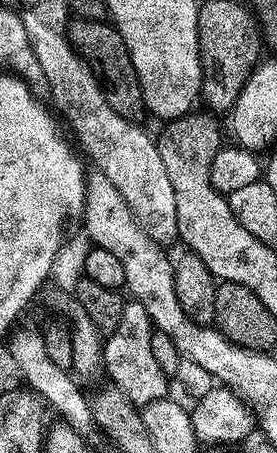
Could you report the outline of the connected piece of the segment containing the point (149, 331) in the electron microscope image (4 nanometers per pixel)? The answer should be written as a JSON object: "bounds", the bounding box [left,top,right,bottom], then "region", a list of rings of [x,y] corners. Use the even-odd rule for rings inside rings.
{"bounds":[103,301,168,405],"region":[[[133,301],[124,302],[124,313],[120,313],[120,325],[116,325],[116,329],[112,334],[105,336],[105,347],[103,349],[104,361],[106,362],[106,375],[108,379],[114,382],[113,386],[123,395],[128,397],[131,403],[141,405],[143,403],[151,403],[157,399],[167,398],[166,383],[168,377],[164,373],[160,373],[160,365],[156,365],[156,356],[152,354],[152,337],[154,336],[154,323],[148,317],[148,309],[144,309],[144,305]]]}

